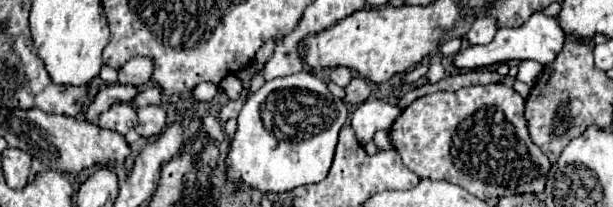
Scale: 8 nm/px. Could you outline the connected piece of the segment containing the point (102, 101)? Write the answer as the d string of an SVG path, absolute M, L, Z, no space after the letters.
M110 84L106 88L100 88L98 94L94 96L94 100L88 104L88 112L86 112L86 120L94 122L98 120L98 116L112 104L116 102L132 102L136 100L136 96L140 94L140 88L136 86L128 86L128 84Z

